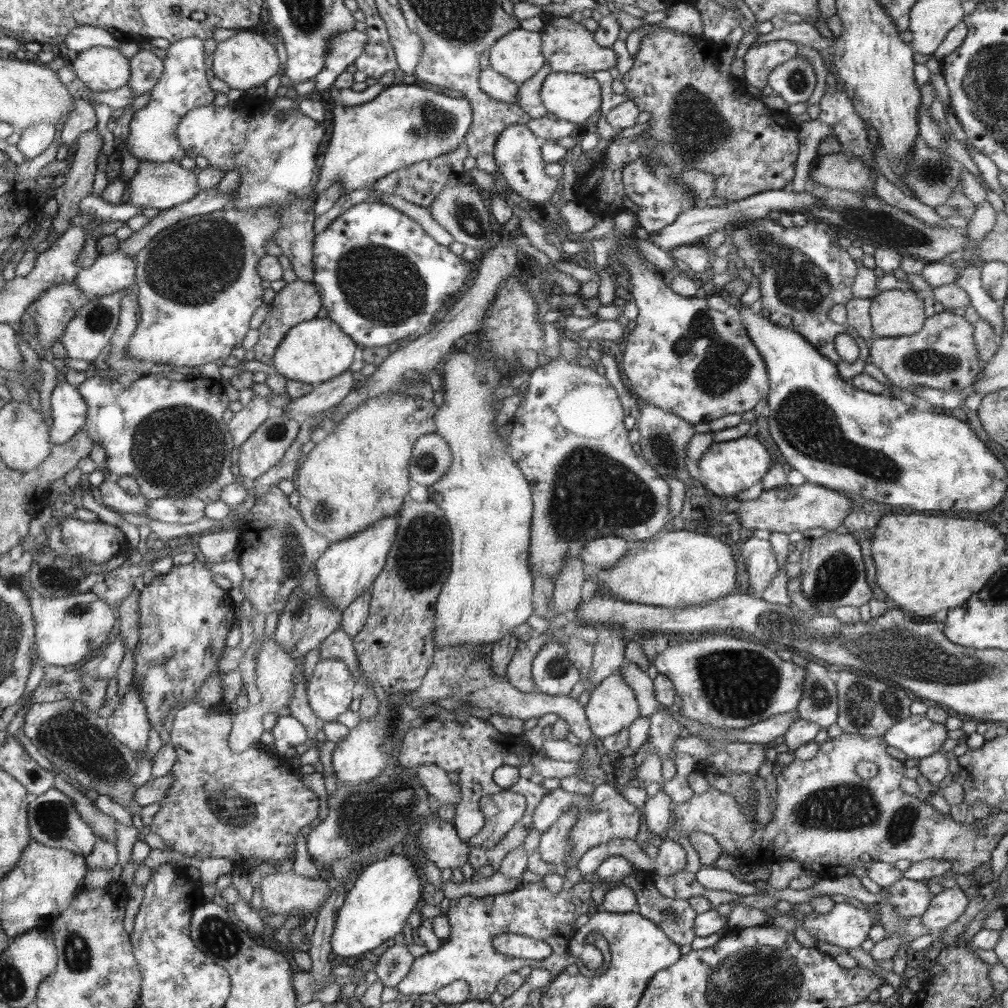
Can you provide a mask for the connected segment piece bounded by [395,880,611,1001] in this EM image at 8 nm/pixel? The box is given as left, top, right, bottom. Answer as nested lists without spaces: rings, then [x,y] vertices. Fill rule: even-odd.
[[[540,880],[532,884],[520,883],[511,893],[486,897],[472,897],[468,894],[460,899],[450,899],[448,912],[444,915],[451,927],[450,936],[438,950],[414,959],[410,972],[395,988],[402,995],[418,996],[436,993],[452,982],[465,981],[472,1000],[488,1001],[499,982],[503,981],[506,975],[518,972],[522,966],[530,966],[532,969],[544,968],[552,974],[552,980],[555,980],[558,974],[566,972],[564,968],[570,965],[578,966],[580,972],[587,977],[601,975],[608,970],[611,961],[608,942],[602,934],[592,932],[585,938],[586,944],[597,946],[603,954],[604,962],[599,968],[587,967],[580,957],[574,958],[568,952],[568,940],[578,932],[578,929],[574,928],[574,922],[590,908],[590,890],[592,884],[581,881],[572,886],[572,889],[560,890],[558,894],[554,894],[547,890],[543,880]],[[508,933],[543,940],[552,947],[552,954],[544,960],[526,960],[500,954],[494,949],[492,942],[496,936]]]

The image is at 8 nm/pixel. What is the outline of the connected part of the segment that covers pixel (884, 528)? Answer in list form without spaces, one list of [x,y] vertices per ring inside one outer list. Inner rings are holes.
[[[888,514],[876,526],[871,540],[872,558],[876,568],[876,582],[887,598],[900,604],[900,610],[914,612],[916,616],[932,616],[938,610],[962,606],[972,594],[982,590],[1000,568],[1000,556],[1006,550],[1006,540],[990,522],[950,516],[924,516],[924,514]]]

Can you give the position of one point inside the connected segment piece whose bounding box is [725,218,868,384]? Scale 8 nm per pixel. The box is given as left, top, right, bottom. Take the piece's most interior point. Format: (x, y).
(802, 272)

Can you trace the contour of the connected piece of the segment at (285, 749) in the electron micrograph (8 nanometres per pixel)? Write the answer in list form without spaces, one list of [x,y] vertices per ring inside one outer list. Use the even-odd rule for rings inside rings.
[[[294,716],[278,717],[271,732],[276,753],[285,758],[294,757],[299,744],[309,743],[306,727]]]

